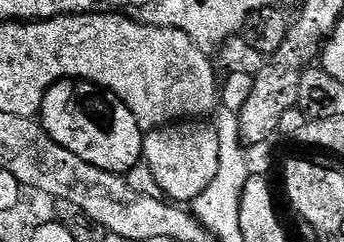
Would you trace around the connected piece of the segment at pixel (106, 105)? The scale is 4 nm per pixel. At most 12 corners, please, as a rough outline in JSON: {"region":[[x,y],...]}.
{"region":[[60,81],[39,124],[91,167],[125,175],[145,133],[115,94]]}

